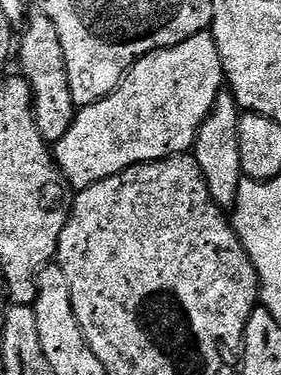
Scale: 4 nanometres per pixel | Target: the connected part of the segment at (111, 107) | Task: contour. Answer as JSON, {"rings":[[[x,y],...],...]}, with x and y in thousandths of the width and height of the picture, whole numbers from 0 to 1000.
{"rings":[[[754,85],[698,88],[623,125],[527,141],[459,181],[409,243],[363,269],[278,288],[253,349],[196,379],[217,464],[285,509],[470,440],[669,411],[698,389],[708,349],[801,224]]]}

